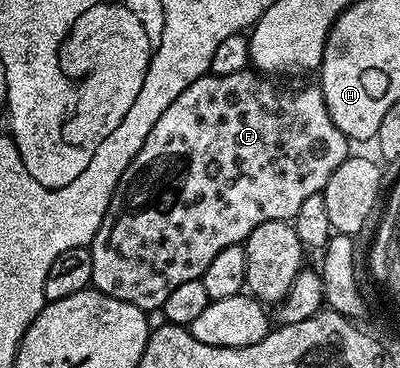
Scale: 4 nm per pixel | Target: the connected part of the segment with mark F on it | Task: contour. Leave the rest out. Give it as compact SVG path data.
M244 68L240 72L232 75L207 75L196 79L156 119L156 127L148 131L148 139L140 147L140 151L128 163L112 199L108 203L108 211L96 231L93 241L88 248L92 255L92 285L99 289L104 295L112 295L112 299L120 299L124 303L132 303L136 307L147 311L161 310L164 299L176 291L176 287L181 287L183 283L192 283L201 281L204 271L208 271L208 263L224 251L224 247L233 245L242 245L260 223L269 221L290 221L296 211L312 195L321 193L322 188L332 179L332 171L344 163L344 159L351 156L351 142L342 134L340 127L332 123L332 115L324 103L324 95L321 88L314 89L286 89L282 90L280 86L273 85L273 80L267 79L263 74L257 71L251 71Z

